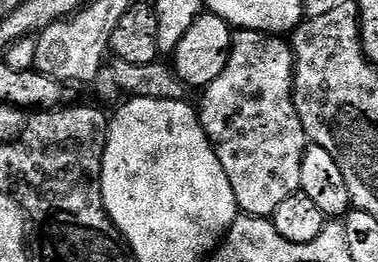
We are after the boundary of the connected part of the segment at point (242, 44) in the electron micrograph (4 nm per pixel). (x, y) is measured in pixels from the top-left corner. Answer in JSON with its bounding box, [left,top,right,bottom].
[196,30,308,219]

